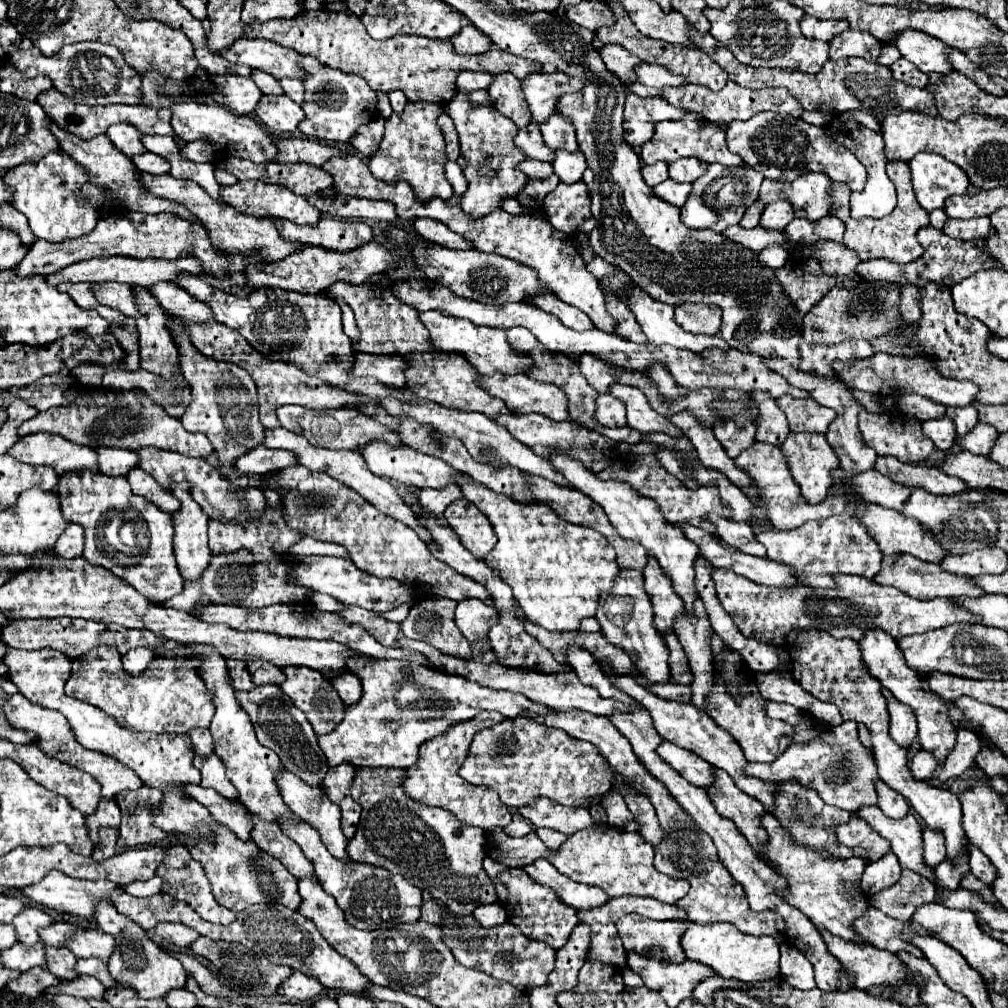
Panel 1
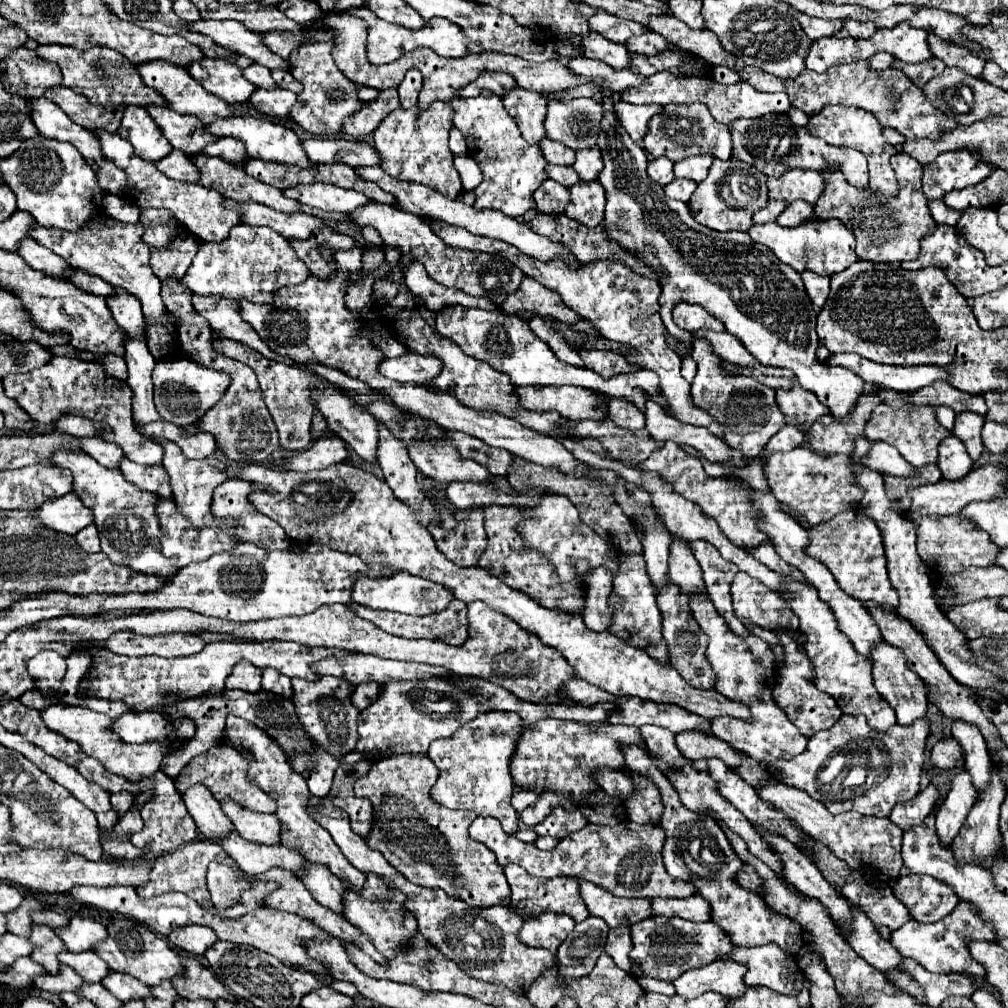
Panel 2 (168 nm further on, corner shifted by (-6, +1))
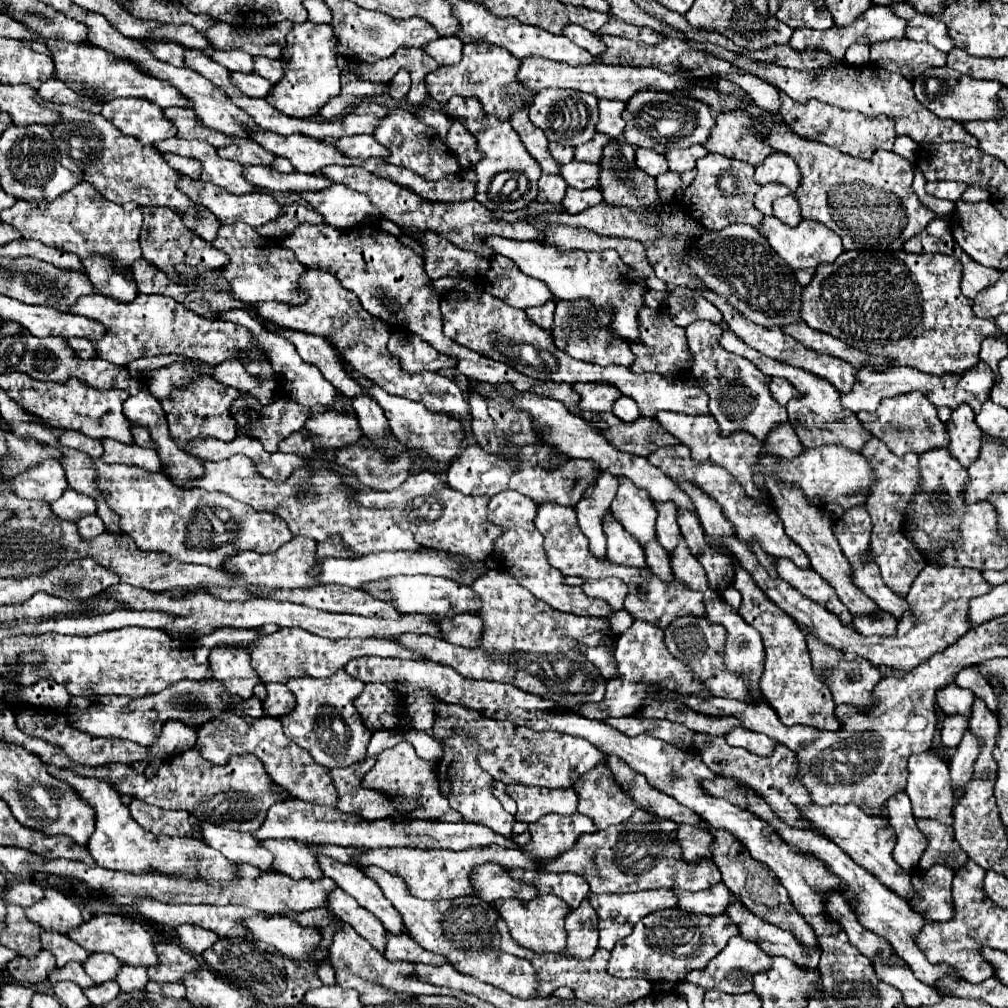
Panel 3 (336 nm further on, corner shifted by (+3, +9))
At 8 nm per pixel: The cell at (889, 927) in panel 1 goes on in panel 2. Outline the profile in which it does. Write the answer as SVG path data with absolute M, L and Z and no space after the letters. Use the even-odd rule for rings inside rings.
M958 903L956 909L944 917L942 921L936 923L918 923L916 919L910 919L906 925L896 929L892 933L890 943L900 951L902 957L912 957L916 959L924 969L932 973L960 973L960 975L974 975L974 977L984 977L986 971L982 965L978 965L968 951L970 941L998 941L994 937L994 929L970 909L966 903Z

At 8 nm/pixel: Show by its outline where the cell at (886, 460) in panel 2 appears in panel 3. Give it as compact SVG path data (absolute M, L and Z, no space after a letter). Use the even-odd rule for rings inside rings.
M723 329L721 337L719 337L719 345L735 355L741 355L745 359L749 359L761 373L765 375L775 375L775 377L785 377L789 379L795 389L799 393L803 393L801 399L793 399L787 404L787 413L789 416L789 423L793 425L793 429L797 431L801 443L805 447L819 447L819 445L841 445L847 447L851 451L861 451L863 445L873 437L861 423L857 417L845 417L845 413L841 413L841 405L837 405L837 397L839 391L833 389L833 385L809 371L791 367L787 363L781 363L777 359L765 357L763 353L759 353L757 349L745 345L745 341L741 341L731 329Z

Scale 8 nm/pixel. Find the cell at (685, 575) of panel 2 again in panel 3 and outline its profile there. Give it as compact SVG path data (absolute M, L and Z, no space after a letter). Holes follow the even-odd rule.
M655 505L657 507L657 541L661 547L671 555L681 541L681 529L677 523L677 509L669 505Z

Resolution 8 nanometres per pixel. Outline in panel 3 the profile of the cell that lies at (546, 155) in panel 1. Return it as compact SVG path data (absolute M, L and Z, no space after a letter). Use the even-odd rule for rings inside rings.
M549 143L549 153L561 165L569 163L573 159L573 147L563 147L563 145L557 145L557 143Z

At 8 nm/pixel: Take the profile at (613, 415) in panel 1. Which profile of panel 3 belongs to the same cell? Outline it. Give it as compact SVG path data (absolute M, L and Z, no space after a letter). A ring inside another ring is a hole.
M621 395L615 403L613 403L613 415L619 417L625 423L633 423L639 417L639 409L635 407L635 401L631 401L631 397Z

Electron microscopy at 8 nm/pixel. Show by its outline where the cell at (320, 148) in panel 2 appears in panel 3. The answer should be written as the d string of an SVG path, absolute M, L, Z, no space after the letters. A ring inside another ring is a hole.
M351 135L333 139L333 145L351 159L371 159L371 157L387 157L389 149L375 141L373 135Z

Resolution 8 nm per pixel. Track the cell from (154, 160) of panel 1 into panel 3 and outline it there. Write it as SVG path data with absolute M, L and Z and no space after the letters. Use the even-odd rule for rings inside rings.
M161 153L161 157L167 161L169 167L179 171L181 175L187 175L191 179L199 179L199 175L201 175L201 163L197 163L195 159L181 157L181 155L175 155L175 153Z

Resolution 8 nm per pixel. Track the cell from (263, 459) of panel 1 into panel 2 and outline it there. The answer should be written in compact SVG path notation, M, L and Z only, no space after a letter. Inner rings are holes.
M320 437L312 449L292 453L290 457L282 459L284 469L294 469L294 471L314 471L314 469L326 469L328 465L346 461L348 449L346 443L338 437Z

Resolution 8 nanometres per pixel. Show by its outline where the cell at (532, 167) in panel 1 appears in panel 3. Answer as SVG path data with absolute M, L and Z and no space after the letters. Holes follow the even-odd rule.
M571 161L559 167L559 175L565 179L567 185L575 189L589 189L589 187L599 187L597 175L599 175L599 165L585 165L579 161Z

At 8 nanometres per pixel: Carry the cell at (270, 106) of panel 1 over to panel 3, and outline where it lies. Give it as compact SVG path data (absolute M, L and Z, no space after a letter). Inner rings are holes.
M231 73L231 81L247 97L267 97L271 93L271 89L273 89L273 85L265 77L257 75L257 73L251 73L251 75Z

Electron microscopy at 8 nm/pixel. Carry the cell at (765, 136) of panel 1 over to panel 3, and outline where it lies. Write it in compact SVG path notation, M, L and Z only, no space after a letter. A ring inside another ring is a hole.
M737 109L733 113L717 113L717 125L705 149L709 153L719 153L731 159L747 161L751 165L761 165L775 149L765 143L761 121L749 117L745 109Z

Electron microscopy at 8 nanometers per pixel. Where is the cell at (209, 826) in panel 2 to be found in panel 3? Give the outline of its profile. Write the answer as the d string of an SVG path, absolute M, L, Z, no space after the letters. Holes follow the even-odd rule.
M197 819L197 825L199 825L207 845L221 851L229 861L249 863L259 869L273 871L271 869L273 857L269 857L269 853L265 853L265 849L261 849L257 845L257 839L251 833L229 831L223 825L215 825L215 823L203 821L203 819Z

